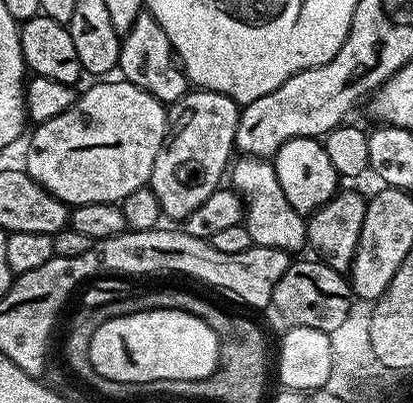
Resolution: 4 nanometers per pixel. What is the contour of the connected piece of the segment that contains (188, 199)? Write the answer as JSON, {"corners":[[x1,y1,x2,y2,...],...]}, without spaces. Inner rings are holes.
{"corners":[[190,89,184,97,180,97,180,101,169,104,168,123,173,130,167,134,160,153,156,153,156,165,152,165,148,184,150,190,156,193,156,201,160,201,160,209,167,220,184,221,188,213,192,213,192,209,198,208,207,197,212,197,212,193,219,190,221,183,218,182,221,179,223,182,236,151,234,138,238,128,239,114,239,103,232,101,232,97,215,91]]}

